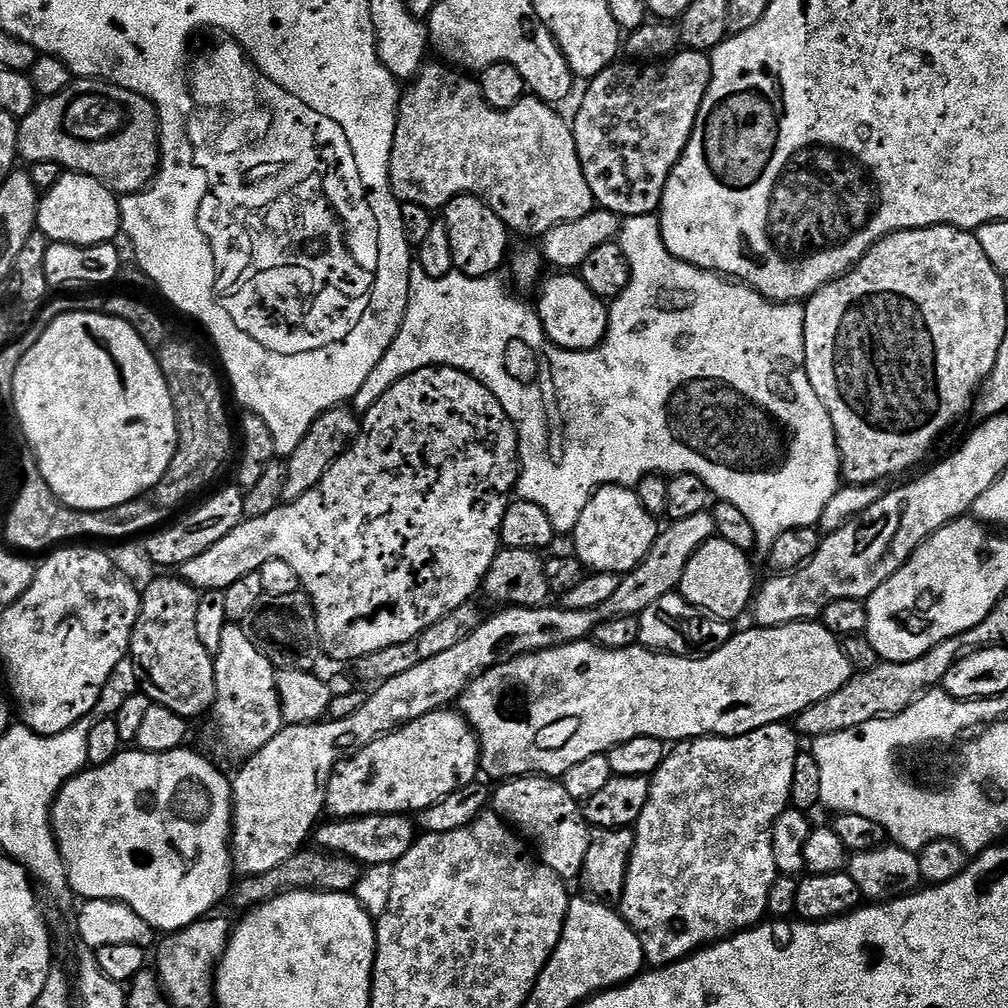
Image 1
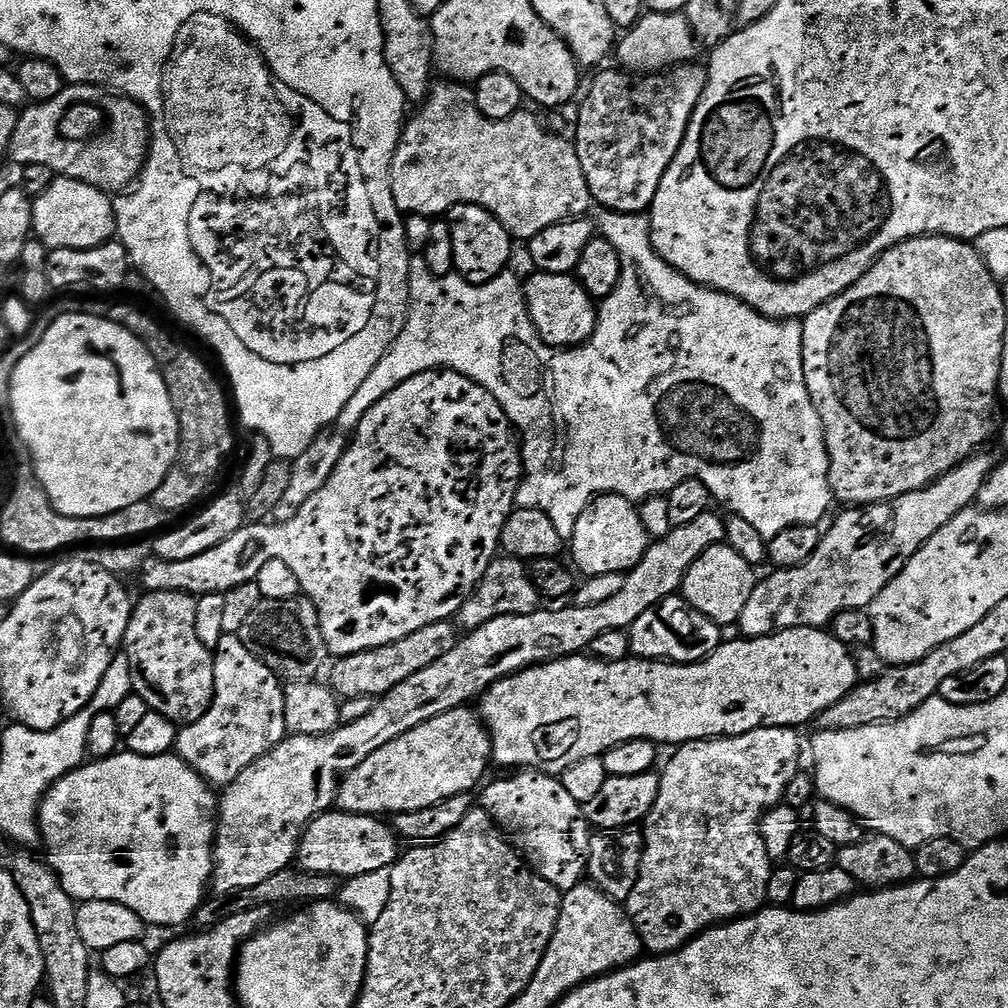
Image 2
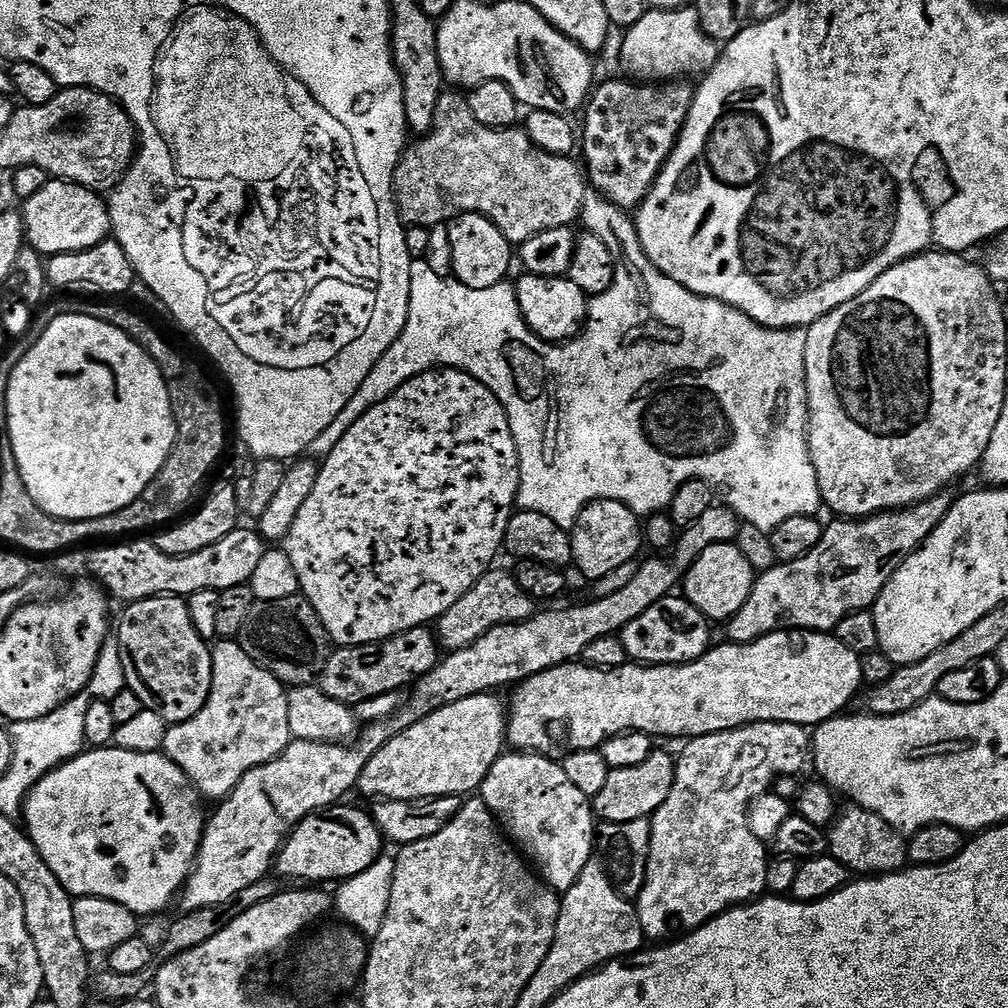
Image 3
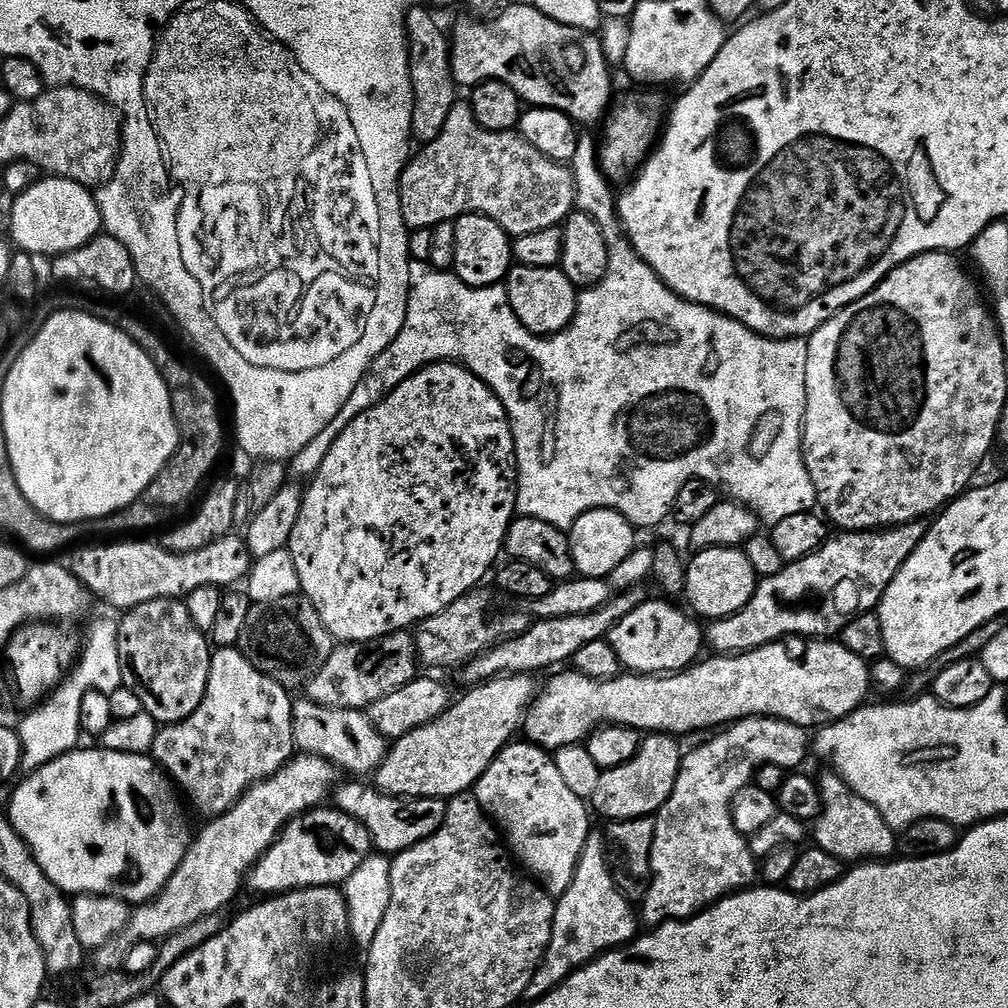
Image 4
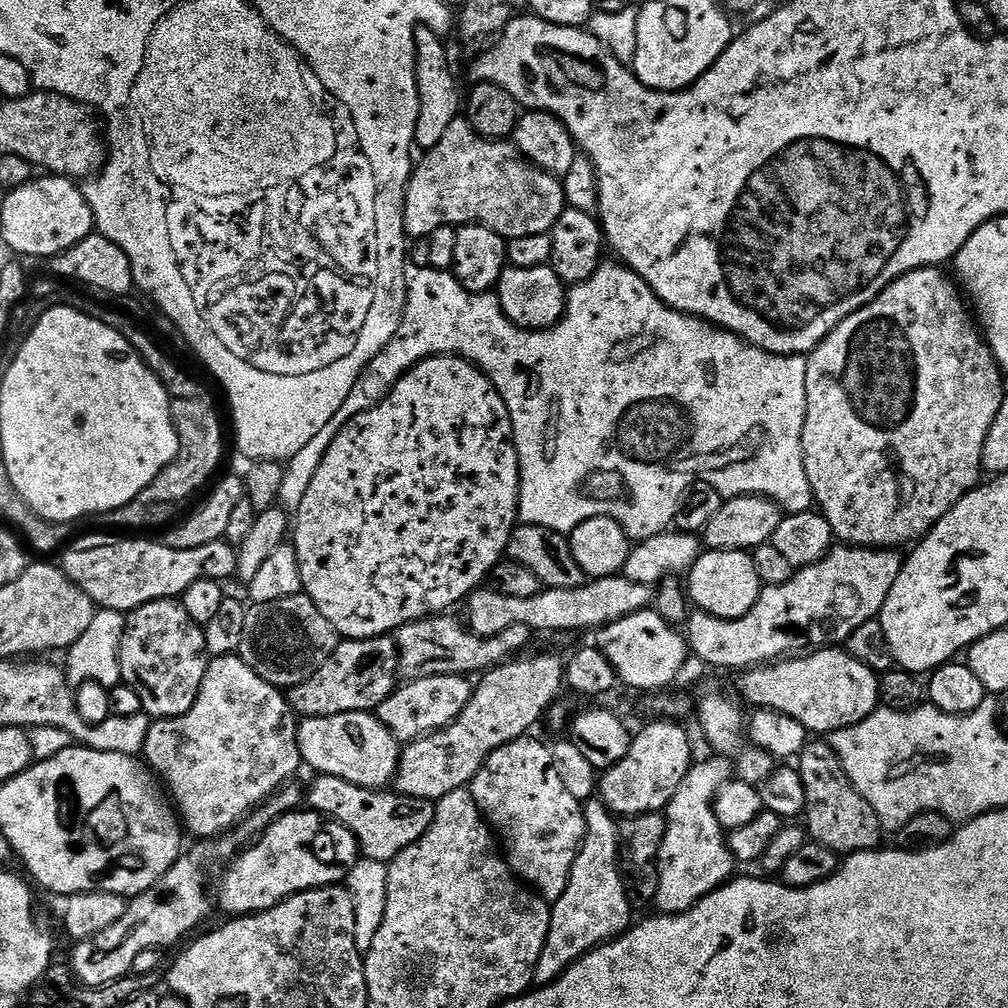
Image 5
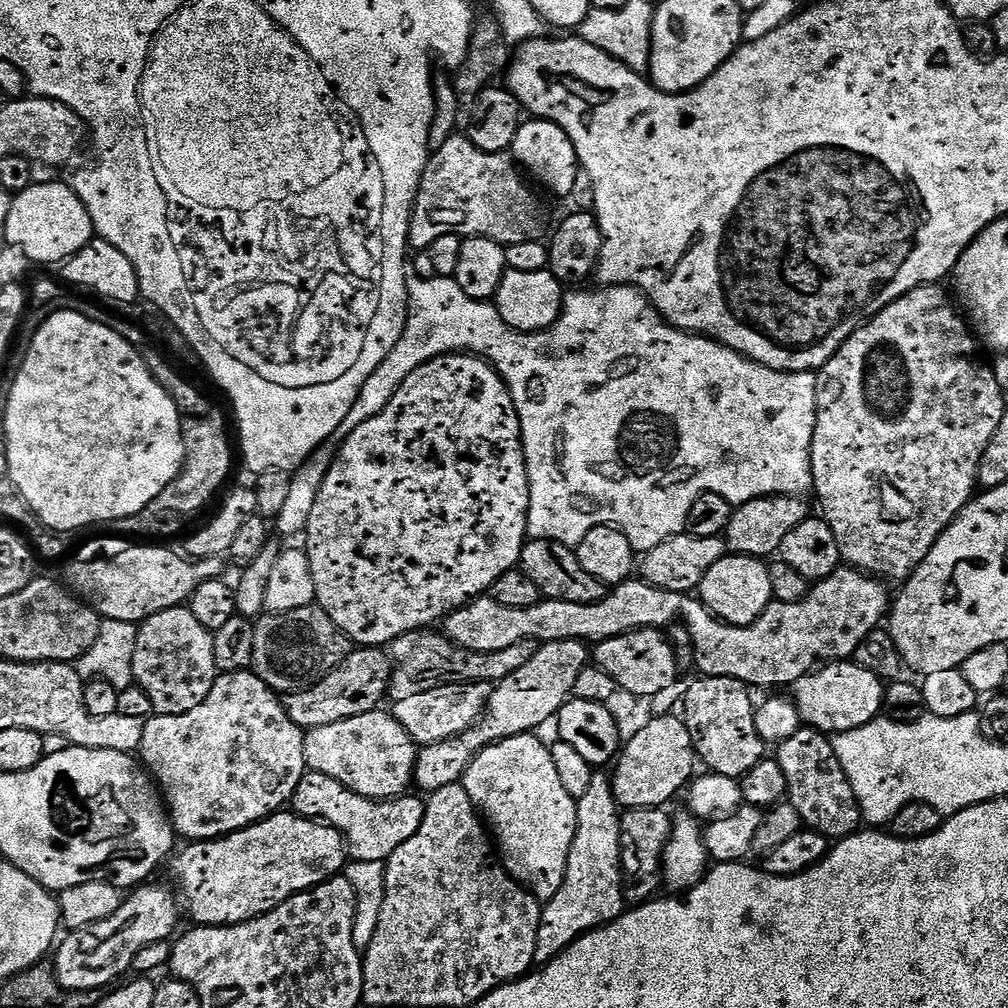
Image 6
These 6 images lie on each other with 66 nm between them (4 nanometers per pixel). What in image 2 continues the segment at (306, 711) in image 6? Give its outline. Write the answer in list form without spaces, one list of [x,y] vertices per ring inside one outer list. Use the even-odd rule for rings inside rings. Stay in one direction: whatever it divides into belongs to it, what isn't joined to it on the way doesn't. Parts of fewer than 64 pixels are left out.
[[[451,619],[439,620],[430,626],[422,626],[422,630],[414,630],[414,634],[406,634],[406,638],[398,638],[398,642],[390,642],[386,646],[371,648],[365,652],[355,652],[349,656],[341,656],[335,661],[332,673],[326,677],[337,697],[353,700],[370,696],[385,696],[394,686],[406,682],[418,670],[430,666],[430,662],[438,662],[442,654],[449,652],[458,639],[456,628]]]

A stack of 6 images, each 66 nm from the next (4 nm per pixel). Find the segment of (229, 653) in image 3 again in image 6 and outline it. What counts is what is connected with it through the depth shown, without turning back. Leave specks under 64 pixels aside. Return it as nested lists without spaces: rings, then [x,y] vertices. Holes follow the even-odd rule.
[[[228,670],[213,679],[212,688],[206,693],[200,704],[194,706],[194,710],[186,710],[177,716],[156,714],[151,718],[145,719],[144,733],[142,734],[138,756],[142,761],[143,767],[150,773],[153,781],[155,781],[159,791],[162,793],[162,799],[167,807],[173,828],[176,829],[183,839],[185,836],[185,841],[219,840],[232,832],[240,832],[244,828],[249,828],[251,824],[256,824],[259,820],[265,820],[267,816],[272,816],[276,812],[281,811],[298,790],[298,782],[302,782],[302,778],[308,768],[306,754],[304,753],[305,729],[300,728],[290,718],[290,714],[283,706],[281,697],[279,695],[276,697],[268,689],[268,684],[269,681],[255,671]]]

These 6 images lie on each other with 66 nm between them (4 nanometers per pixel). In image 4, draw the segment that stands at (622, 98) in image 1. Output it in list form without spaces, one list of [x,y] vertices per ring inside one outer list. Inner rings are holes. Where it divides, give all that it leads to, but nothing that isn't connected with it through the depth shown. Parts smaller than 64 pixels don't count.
[[[640,91],[637,96],[617,99],[602,124],[604,137],[598,143],[600,168],[604,177],[616,186],[627,185],[639,173],[657,147],[666,124],[666,106],[664,110],[664,100],[656,93],[659,91]]]

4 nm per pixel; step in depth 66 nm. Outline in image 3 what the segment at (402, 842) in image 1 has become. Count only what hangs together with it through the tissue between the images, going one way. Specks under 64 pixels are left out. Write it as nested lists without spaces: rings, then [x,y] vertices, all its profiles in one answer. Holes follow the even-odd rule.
[[[333,806],[319,814],[307,816],[288,833],[283,848],[275,861],[275,871],[289,876],[292,882],[320,882],[336,880],[343,882],[362,874],[373,862],[380,859],[386,844],[376,827],[376,821],[360,808]]]

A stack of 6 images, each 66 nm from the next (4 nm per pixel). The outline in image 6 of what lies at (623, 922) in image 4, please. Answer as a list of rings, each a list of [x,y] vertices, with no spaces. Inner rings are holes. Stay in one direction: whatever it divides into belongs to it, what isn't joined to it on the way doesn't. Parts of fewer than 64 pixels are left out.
[[[593,775],[590,790],[582,794],[576,805],[576,837],[570,850],[566,878],[558,894],[554,894],[554,898],[542,908],[536,947],[537,961],[555,960],[575,940],[624,915],[626,901],[620,863],[621,815],[622,809],[616,802],[616,795],[612,793],[611,779],[607,775]]]

